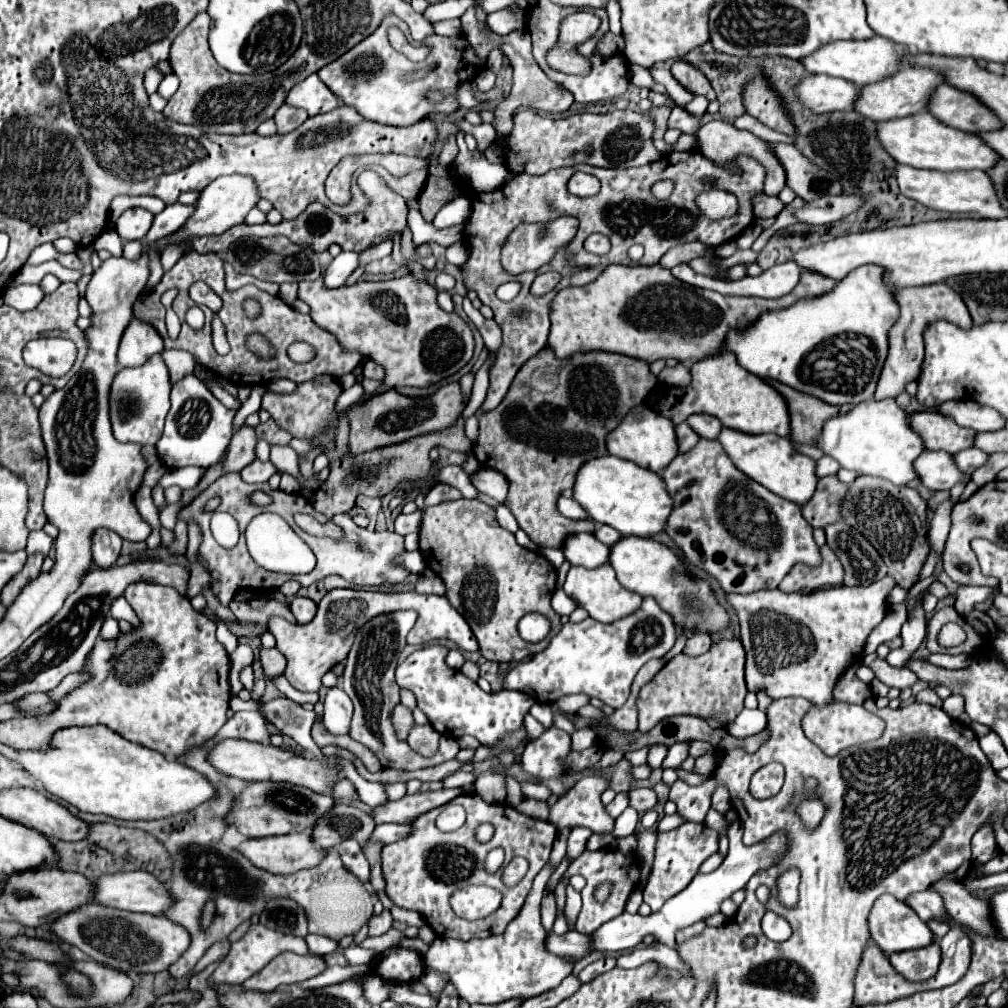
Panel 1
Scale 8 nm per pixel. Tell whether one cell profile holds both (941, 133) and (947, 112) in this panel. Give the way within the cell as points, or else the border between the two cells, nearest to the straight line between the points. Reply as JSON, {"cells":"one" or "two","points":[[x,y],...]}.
{"cells":"two","points":[[928,111],[931,115],[936,116],[940,122],[958,128],[958,130],[979,133]]}

